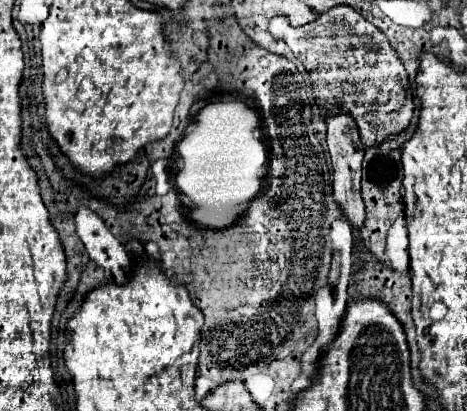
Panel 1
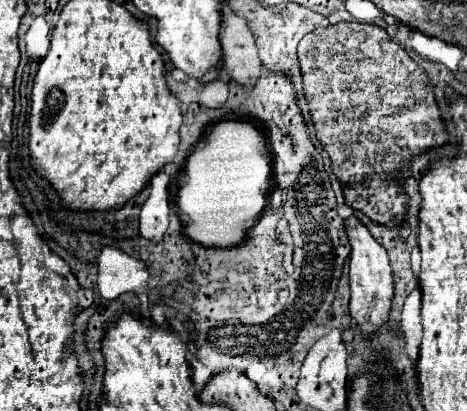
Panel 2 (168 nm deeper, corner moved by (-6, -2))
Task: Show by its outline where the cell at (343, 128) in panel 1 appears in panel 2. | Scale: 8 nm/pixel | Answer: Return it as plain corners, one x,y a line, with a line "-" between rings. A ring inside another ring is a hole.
352,214
344,220
346,234
350,238
350,316
360,324
364,334
372,334
380,324
388,322
388,310
394,296
392,286
392,270
388,264
388,254
382,244
376,242
376,238
370,234
370,230

